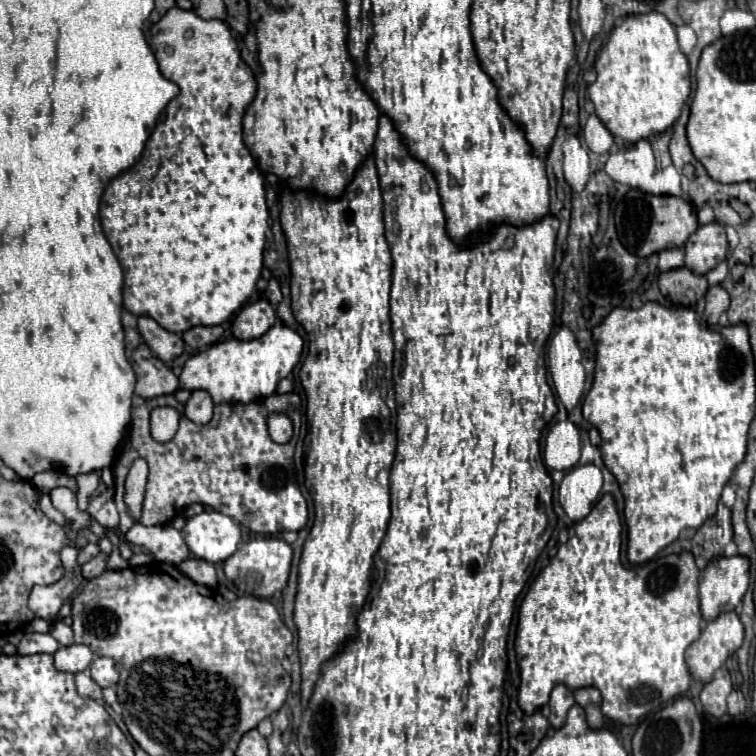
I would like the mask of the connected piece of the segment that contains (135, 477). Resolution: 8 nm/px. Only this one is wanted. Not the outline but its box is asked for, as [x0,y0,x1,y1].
[126,458,148,518]

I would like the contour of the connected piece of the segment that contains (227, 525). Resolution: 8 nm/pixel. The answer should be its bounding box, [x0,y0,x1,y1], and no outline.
[180,512,242,564]

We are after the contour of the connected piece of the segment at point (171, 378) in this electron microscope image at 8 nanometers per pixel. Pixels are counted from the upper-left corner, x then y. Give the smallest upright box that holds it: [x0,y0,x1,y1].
[130,342,178,398]

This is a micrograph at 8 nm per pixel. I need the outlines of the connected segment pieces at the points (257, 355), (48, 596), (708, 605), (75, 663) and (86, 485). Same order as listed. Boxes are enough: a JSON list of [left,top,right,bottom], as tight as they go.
[[180,326,302,404],[28,546,84,622],[700,558,748,622],[54,644,92,674],[76,470,100,512]]

